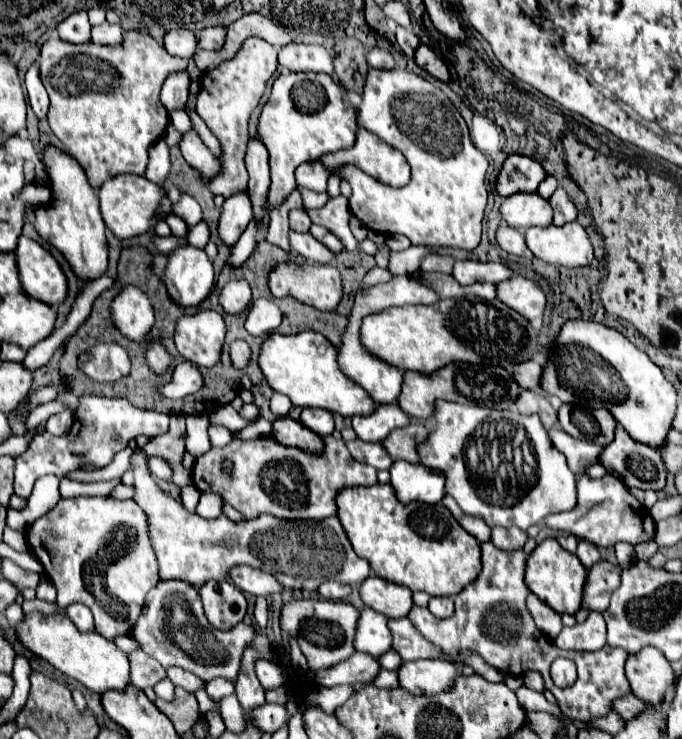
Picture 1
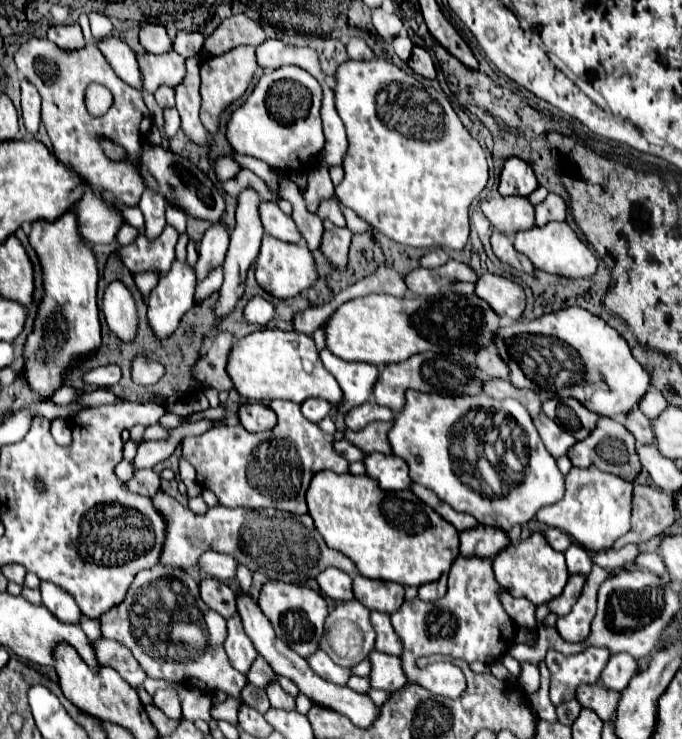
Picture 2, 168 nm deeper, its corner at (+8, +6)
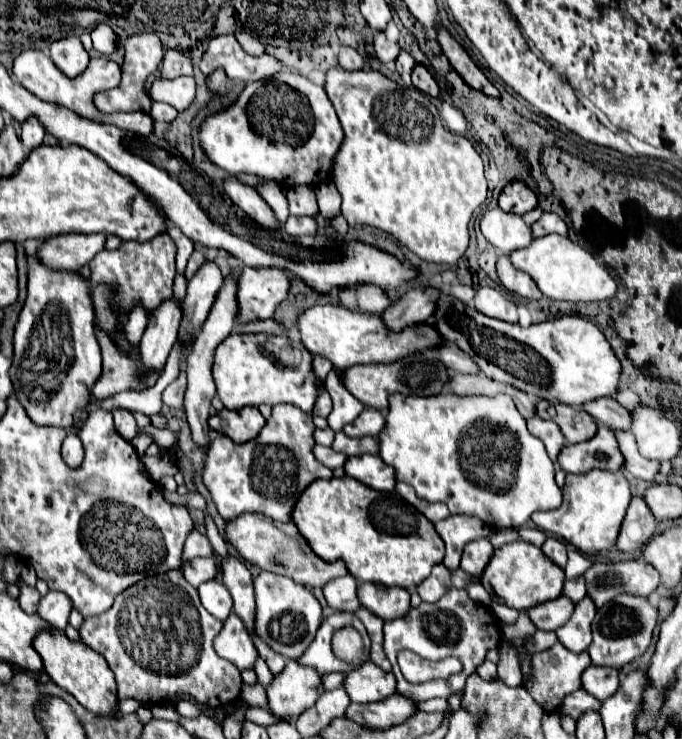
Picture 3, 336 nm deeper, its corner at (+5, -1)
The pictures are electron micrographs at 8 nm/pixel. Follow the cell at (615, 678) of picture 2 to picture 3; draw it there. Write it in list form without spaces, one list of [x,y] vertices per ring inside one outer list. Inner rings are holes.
[[[591,665],[583,673],[583,689],[593,697],[605,701],[619,689],[619,669]]]

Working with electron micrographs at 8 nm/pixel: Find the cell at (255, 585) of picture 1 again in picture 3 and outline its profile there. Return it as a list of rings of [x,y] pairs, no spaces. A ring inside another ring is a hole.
[[[197,557],[197,559],[189,561],[189,563],[185,563],[185,565],[181,567],[181,571],[183,571],[185,579],[187,579],[193,587],[199,587],[201,583],[215,579],[215,575],[217,575],[217,571],[219,571],[219,563],[217,563],[215,557],[207,557],[207,559]]]

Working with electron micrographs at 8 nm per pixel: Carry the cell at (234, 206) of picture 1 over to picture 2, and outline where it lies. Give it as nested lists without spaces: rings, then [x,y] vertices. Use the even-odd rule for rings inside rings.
[[[222,222],[220,226],[210,226],[198,250],[198,262],[194,266],[196,282],[202,282],[214,268],[218,268],[224,262],[228,242],[230,242],[230,234]]]

